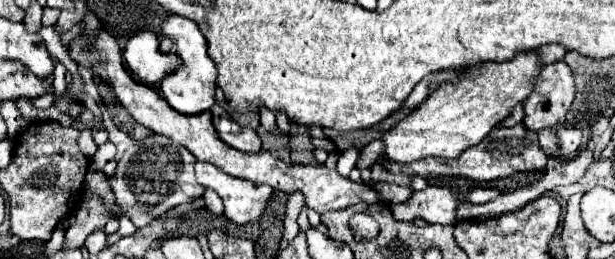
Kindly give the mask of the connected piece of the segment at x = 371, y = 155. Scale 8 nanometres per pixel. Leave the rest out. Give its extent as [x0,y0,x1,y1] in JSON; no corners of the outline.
[356,140,383,170]

